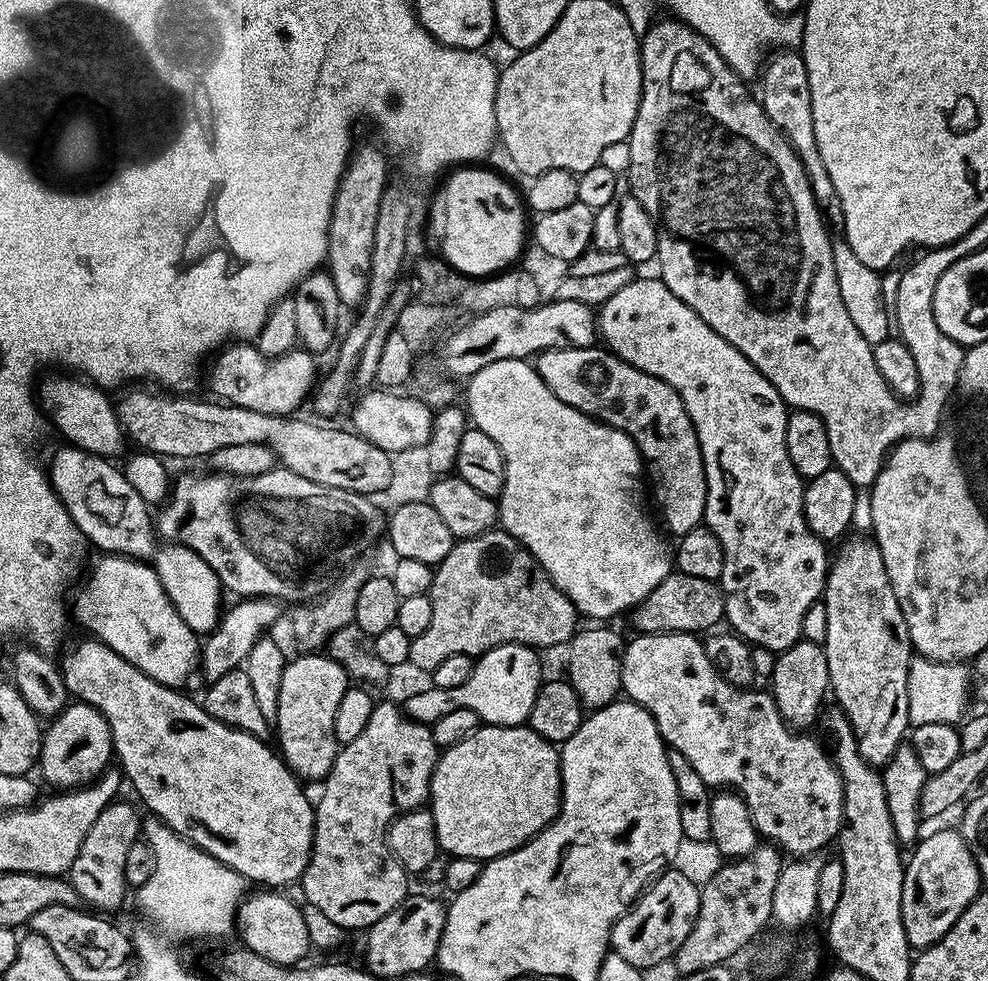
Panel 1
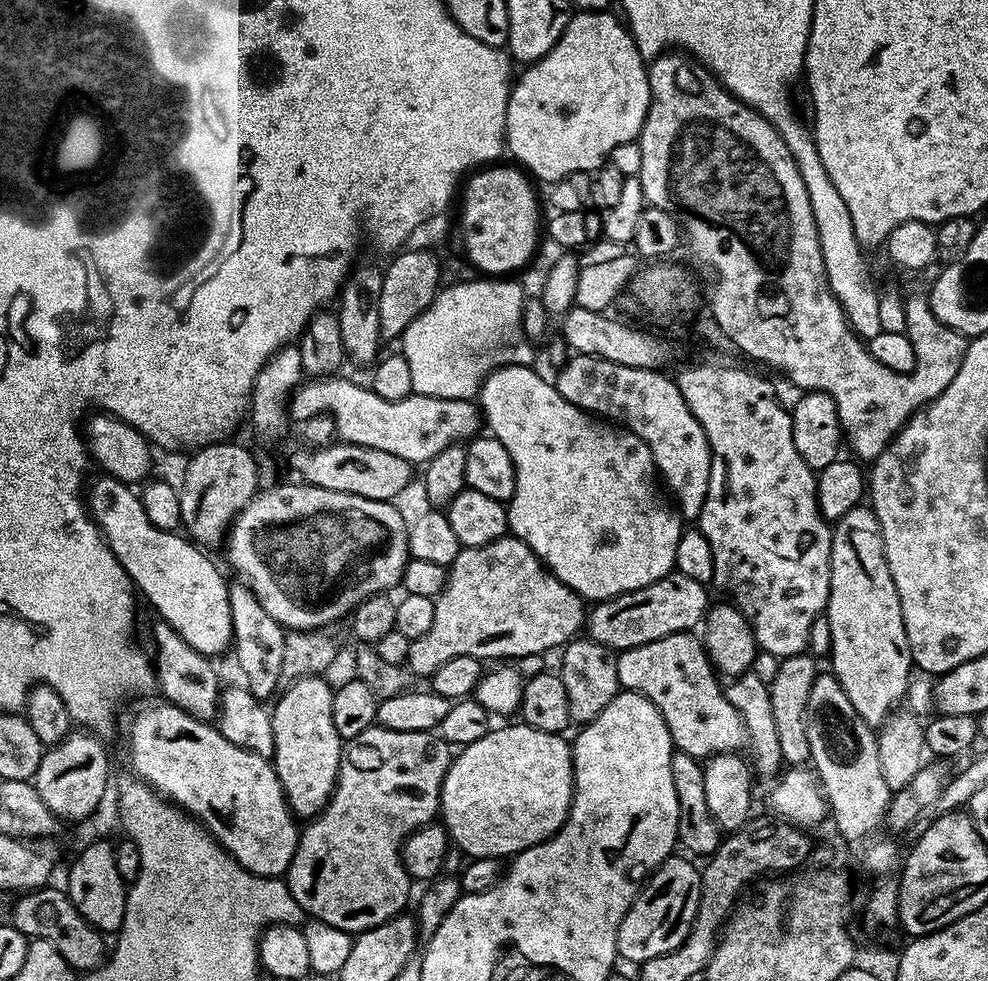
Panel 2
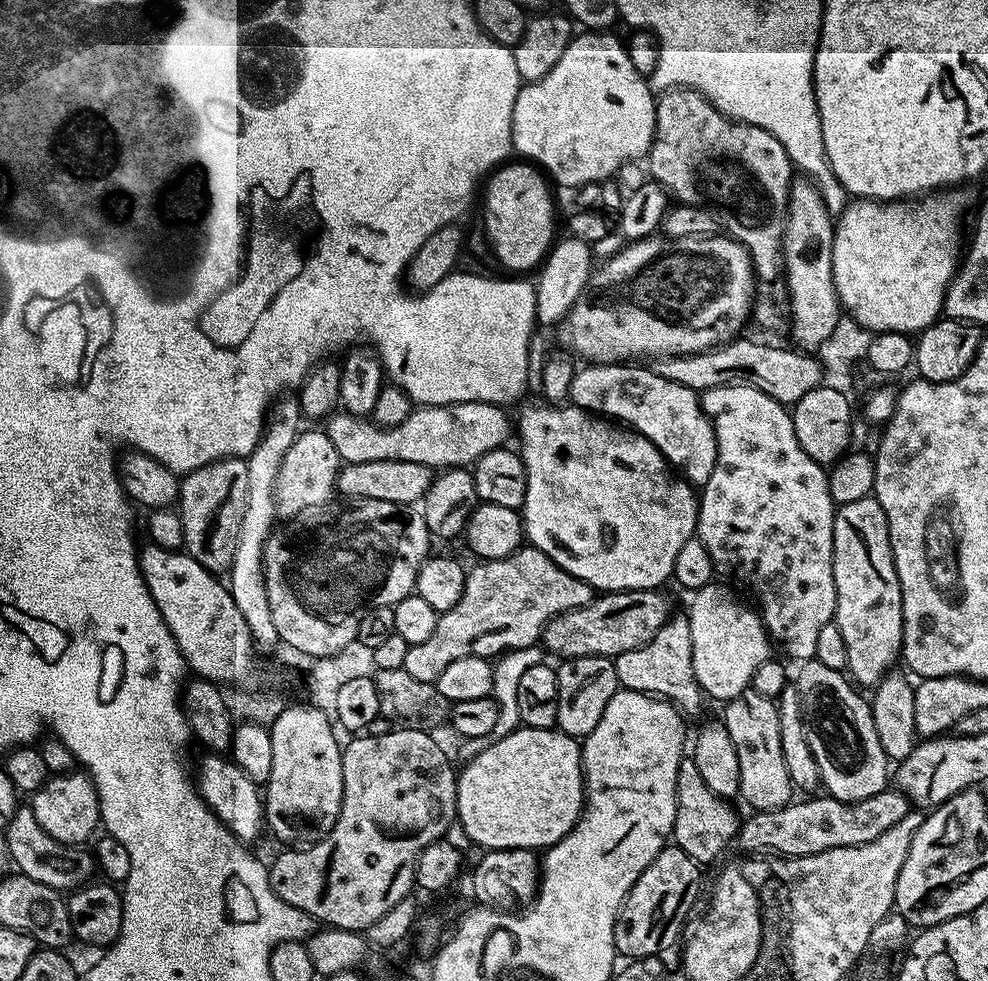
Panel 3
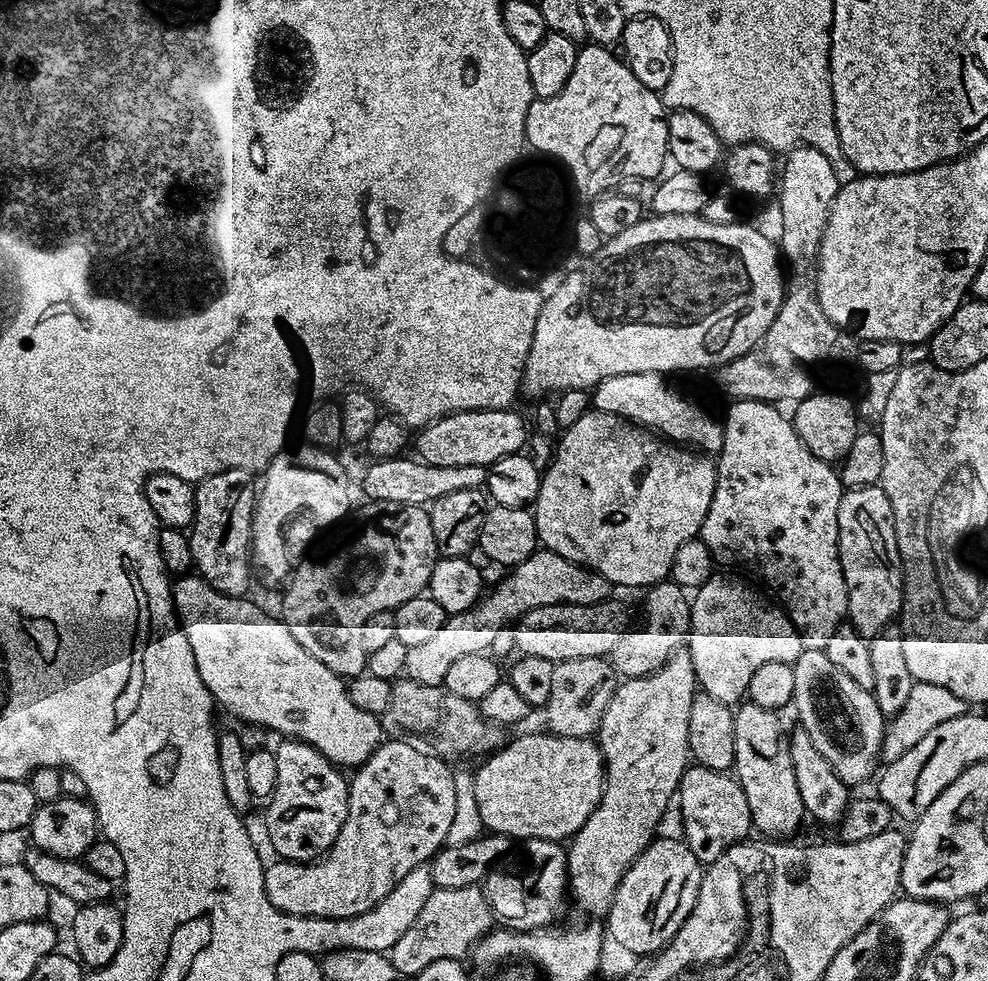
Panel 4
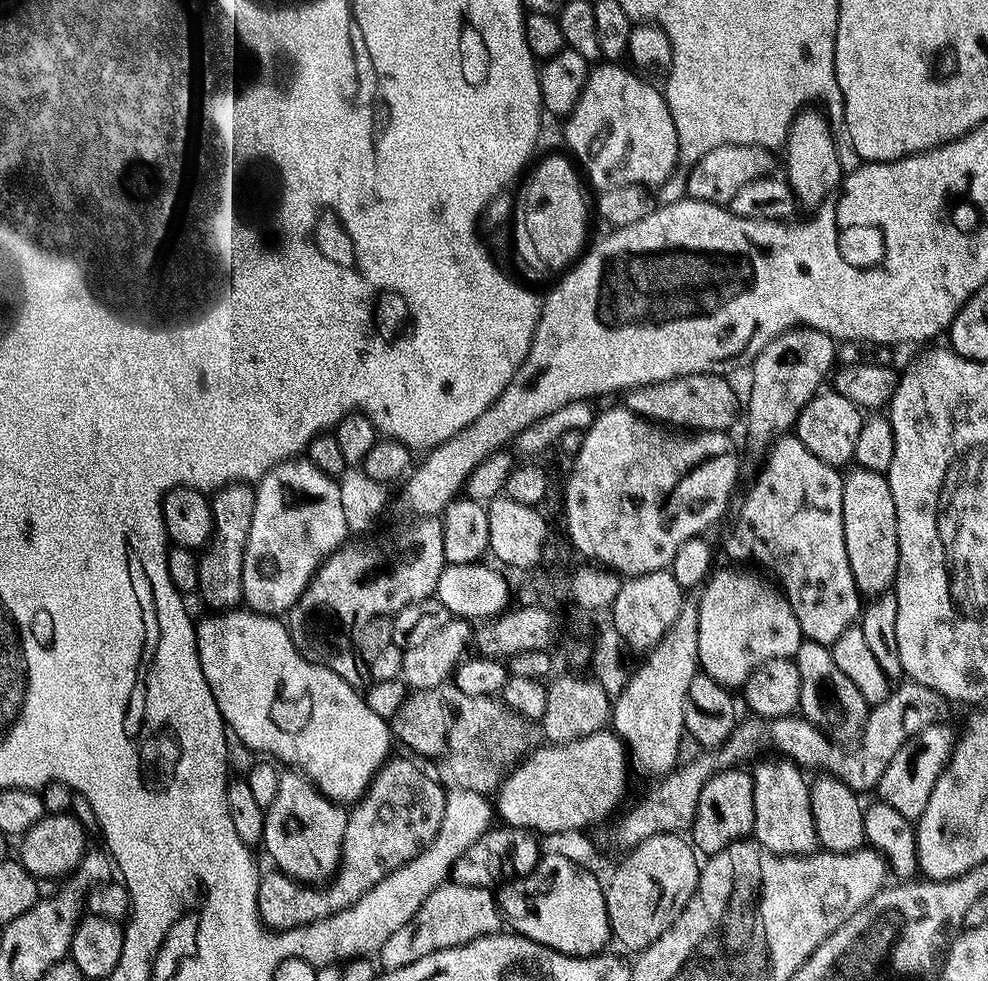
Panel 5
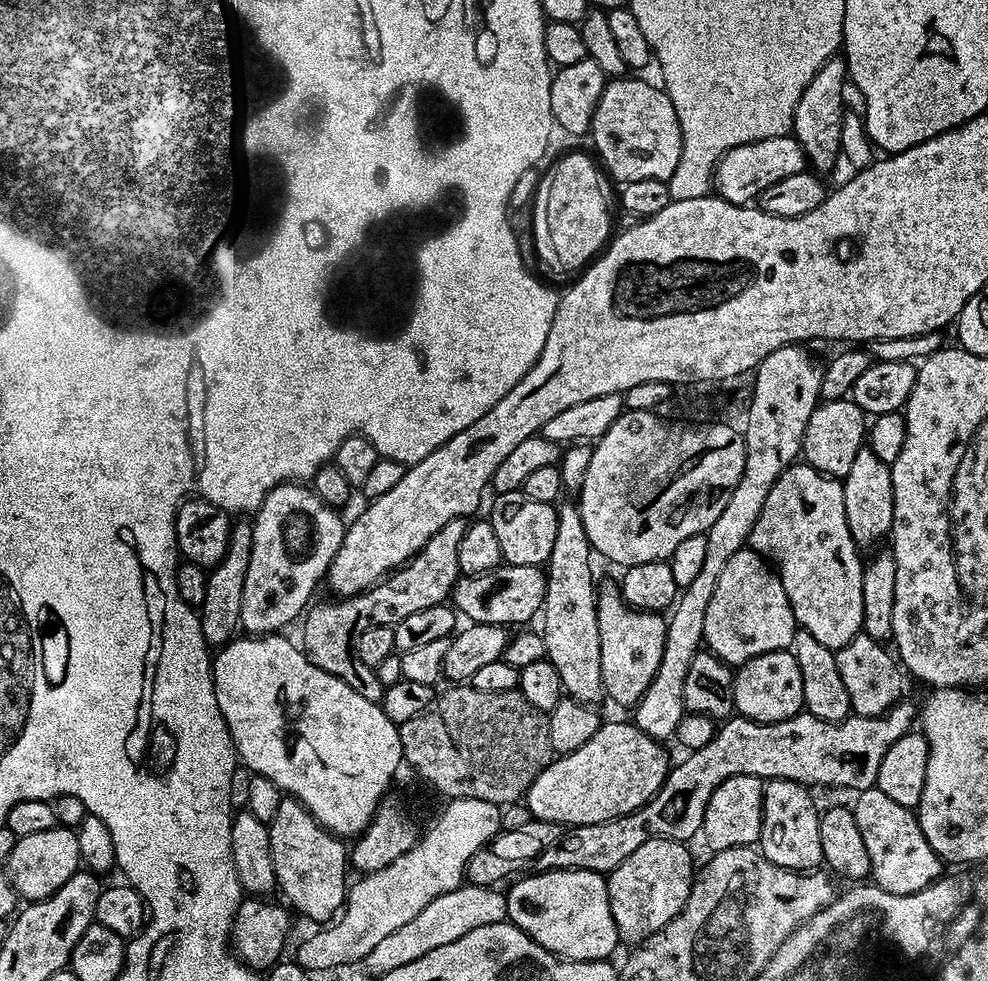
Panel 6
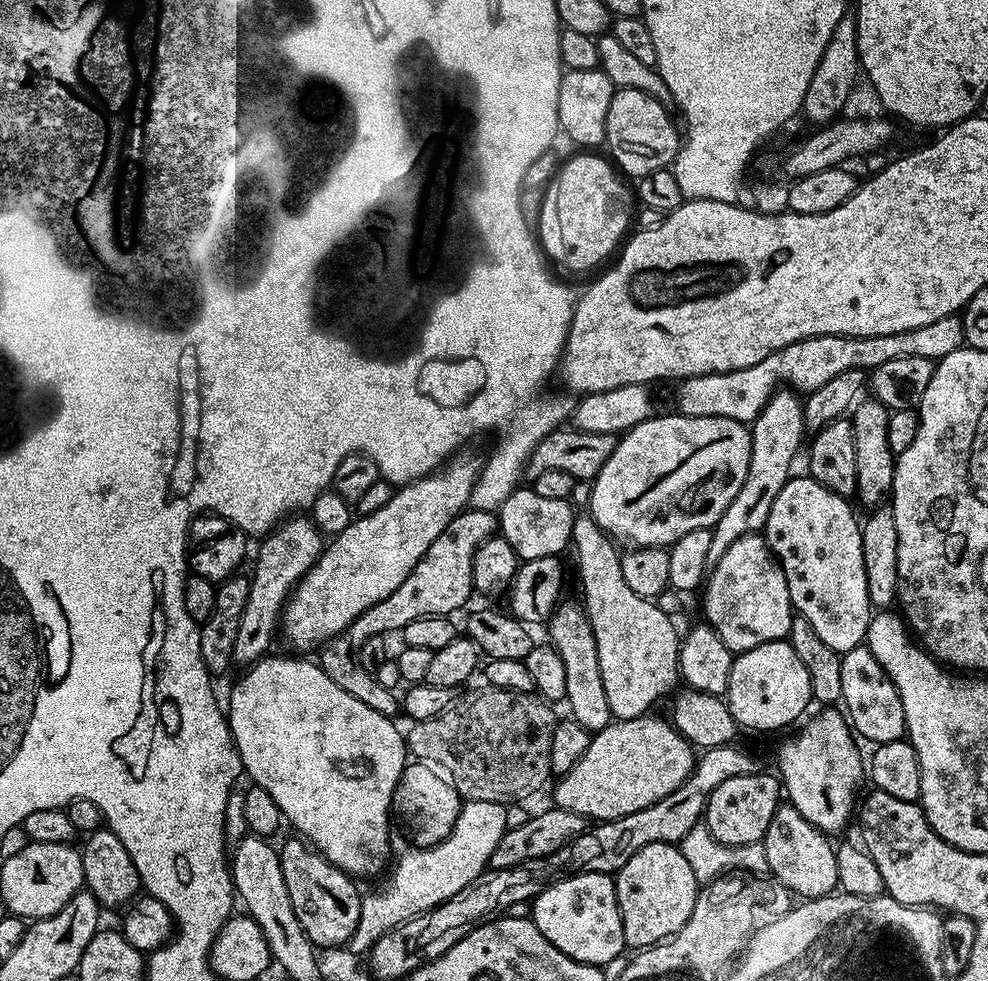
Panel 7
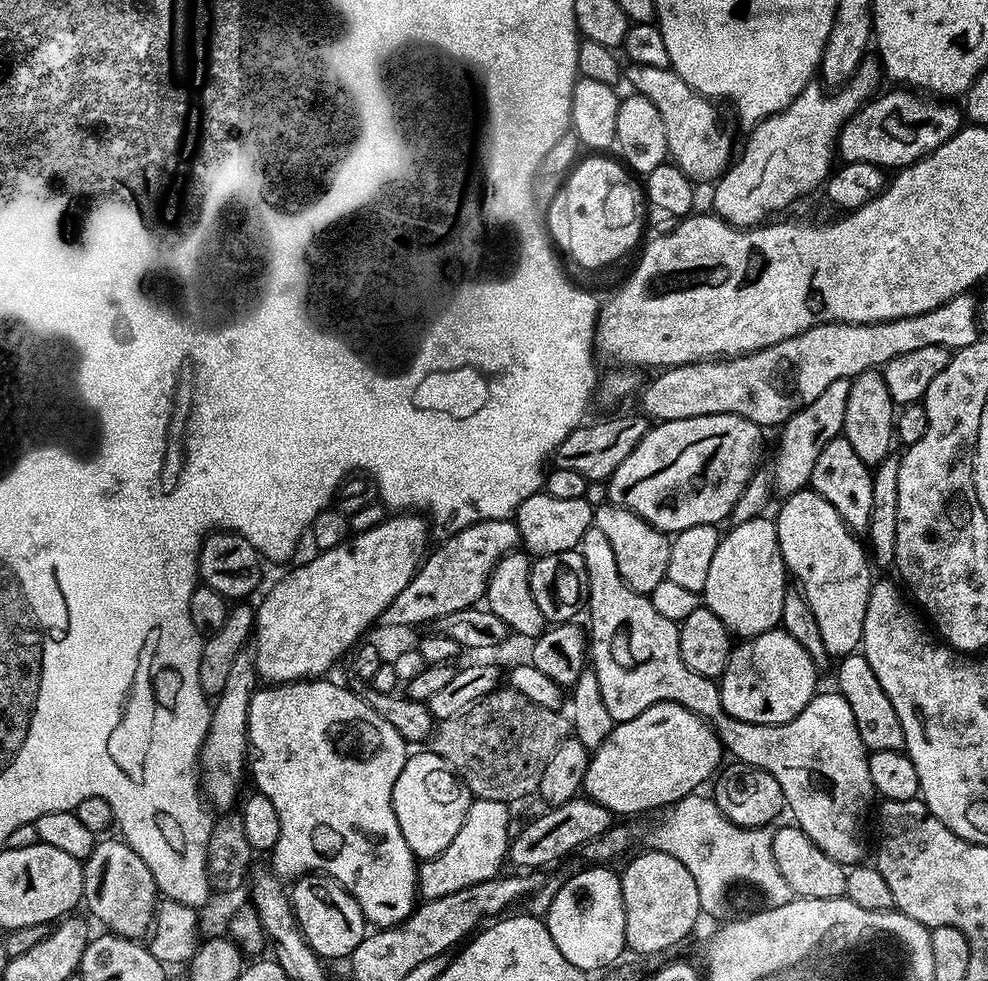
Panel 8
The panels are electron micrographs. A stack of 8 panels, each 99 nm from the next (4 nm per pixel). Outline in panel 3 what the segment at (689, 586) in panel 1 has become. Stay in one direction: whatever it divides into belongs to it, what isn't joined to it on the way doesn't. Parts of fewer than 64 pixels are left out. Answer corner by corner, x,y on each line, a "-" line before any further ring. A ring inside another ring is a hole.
639,588
633,592
605,592
597,595
586,606
575,608
569,612
558,614
550,623
544,626
542,644
549,653
557,652
560,658
571,658
573,656
611,656
613,658
633,652
635,648
640,648
673,615
672,604
663,596
663,591
655,588

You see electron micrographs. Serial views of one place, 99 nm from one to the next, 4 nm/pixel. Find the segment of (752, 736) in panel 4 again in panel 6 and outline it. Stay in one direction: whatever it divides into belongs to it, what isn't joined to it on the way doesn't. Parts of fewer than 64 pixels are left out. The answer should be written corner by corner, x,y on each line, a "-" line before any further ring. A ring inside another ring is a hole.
769,780
764,785
759,851
770,862
795,872
811,872
825,863
819,824
821,813
807,787
793,780

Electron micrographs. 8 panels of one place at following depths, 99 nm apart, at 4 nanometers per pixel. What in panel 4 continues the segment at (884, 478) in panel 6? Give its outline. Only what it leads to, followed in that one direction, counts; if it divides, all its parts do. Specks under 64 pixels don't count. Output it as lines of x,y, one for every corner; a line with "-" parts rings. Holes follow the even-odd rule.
879,484
850,488
840,493
838,502
838,554
848,591
851,627
861,637
877,636
904,606
904,569
896,541
890,498

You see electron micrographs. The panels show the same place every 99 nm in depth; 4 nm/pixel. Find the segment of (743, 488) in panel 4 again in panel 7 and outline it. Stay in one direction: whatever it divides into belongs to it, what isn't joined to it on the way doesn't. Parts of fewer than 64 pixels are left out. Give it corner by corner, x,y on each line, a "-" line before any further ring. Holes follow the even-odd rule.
793,475
786,486
778,490
778,498
774,498
774,506
770,506
770,518
766,518
762,535
785,574
793,609
814,626
814,634
818,634
830,650
843,654
865,643
874,615
866,590
866,562
862,562
861,521
858,516
856,520
845,497
822,486
811,475
803,475

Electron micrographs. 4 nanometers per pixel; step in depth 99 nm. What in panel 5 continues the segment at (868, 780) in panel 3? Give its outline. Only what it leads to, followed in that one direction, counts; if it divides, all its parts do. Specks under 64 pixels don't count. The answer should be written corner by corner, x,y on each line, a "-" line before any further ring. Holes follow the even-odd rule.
804,640
798,646
794,659
800,679
799,715
820,729
829,740
835,740
837,745
844,746
855,741
864,730
870,706
862,694
858,694
858,686
854,686
854,682
850,682
850,678
838,670
831,647
813,640

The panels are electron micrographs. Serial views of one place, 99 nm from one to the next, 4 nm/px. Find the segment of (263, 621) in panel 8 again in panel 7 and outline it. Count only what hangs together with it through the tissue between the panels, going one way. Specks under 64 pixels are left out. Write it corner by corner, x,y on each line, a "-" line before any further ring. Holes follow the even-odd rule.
461,450
430,476
397,487
390,502
369,516
356,516
342,534
331,537
315,566
292,590
282,613
282,636
296,648
319,649
350,622
382,598
390,598
418,566
430,546
454,522
459,512
469,507
476,479
485,457

